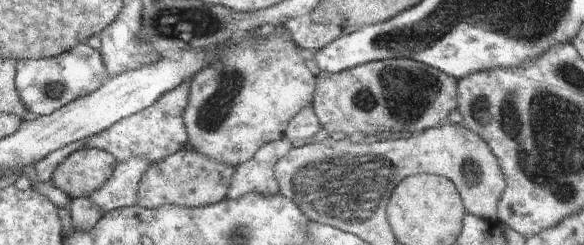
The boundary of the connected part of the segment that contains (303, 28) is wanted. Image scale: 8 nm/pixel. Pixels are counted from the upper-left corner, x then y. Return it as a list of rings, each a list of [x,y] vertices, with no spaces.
[[[296,23],[292,27],[292,40],[306,54],[310,51],[321,50],[326,44],[341,38],[342,31],[339,24],[310,23],[307,25]]]

